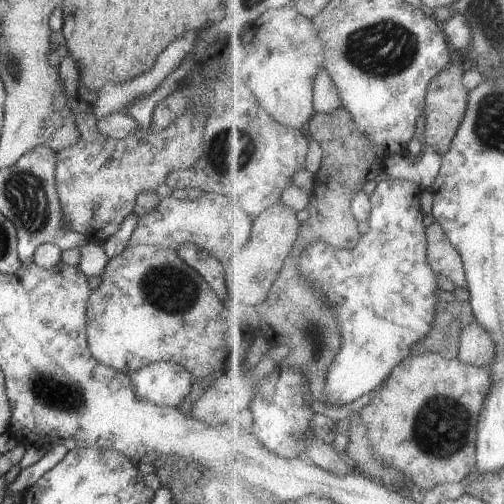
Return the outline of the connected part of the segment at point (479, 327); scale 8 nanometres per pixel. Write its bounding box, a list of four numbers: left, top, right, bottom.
[461,321,498,368]

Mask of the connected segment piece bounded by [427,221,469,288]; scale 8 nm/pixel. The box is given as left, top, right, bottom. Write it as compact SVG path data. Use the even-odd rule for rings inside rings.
M440 221L434 222L427 231L429 236L428 256L434 270L443 276L448 276L456 285L469 288L469 277L465 261L458 248L452 244L446 230Z

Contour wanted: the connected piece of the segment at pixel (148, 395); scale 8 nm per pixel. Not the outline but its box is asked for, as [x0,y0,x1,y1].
[130,362,199,407]

